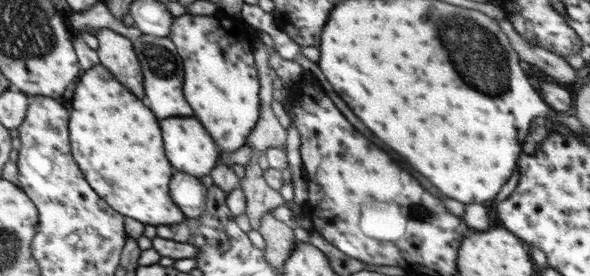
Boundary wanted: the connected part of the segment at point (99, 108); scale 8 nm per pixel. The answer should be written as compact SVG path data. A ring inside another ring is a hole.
M99 64L84 70L82 78L79 80L74 91L74 98L70 99L69 105L72 118L70 119L70 136L74 136L74 152L77 164L81 165L81 171L85 179L102 196L106 196L106 202L114 204L112 206L124 216L130 216L142 224L150 226L178 224L185 219L183 210L180 210L174 200L170 198L170 176L172 176L172 166L168 158L164 156L162 148L162 136L160 136L160 126L156 116L148 106L144 106L134 94L130 94L125 86L113 73Z

